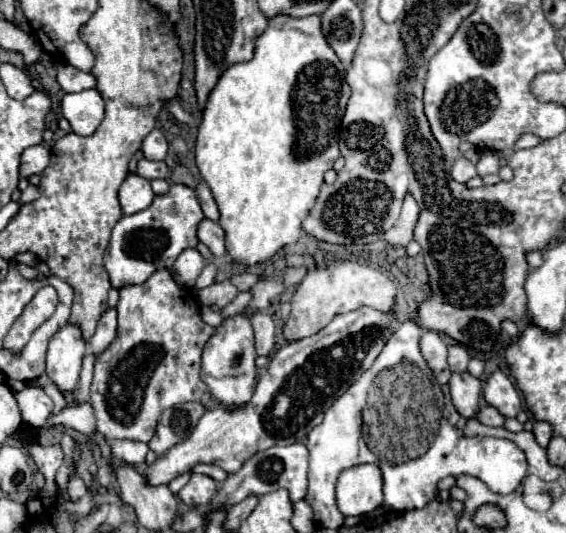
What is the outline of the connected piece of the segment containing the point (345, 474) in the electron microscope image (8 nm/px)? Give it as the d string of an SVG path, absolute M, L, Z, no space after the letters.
M374 465L342 471L336 485L336 503L344 517L362 517L382 505L382 475Z

